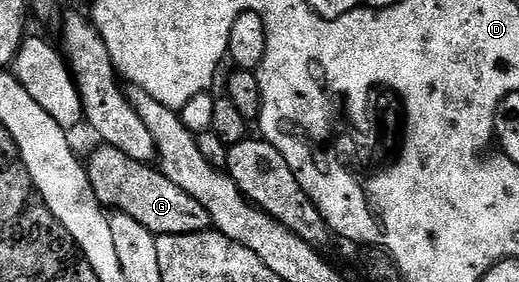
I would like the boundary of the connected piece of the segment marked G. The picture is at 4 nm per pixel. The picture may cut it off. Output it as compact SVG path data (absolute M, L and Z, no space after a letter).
M96 146L98 147L91 152L90 159L85 159L84 165L99 206L132 216L155 236L199 234L211 229L208 208L204 208L204 204L196 204L196 200L192 200L192 196L188 196L180 184L172 184L172 180L168 180L168 176L164 176L161 170L149 162L132 160L131 156L126 156L112 146Z

